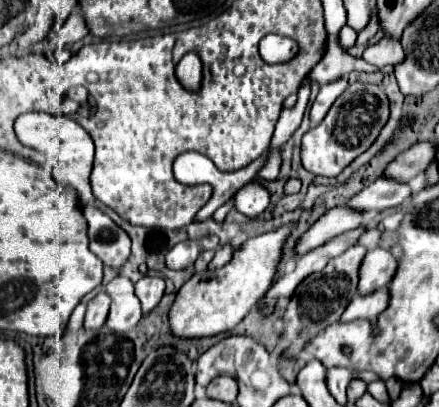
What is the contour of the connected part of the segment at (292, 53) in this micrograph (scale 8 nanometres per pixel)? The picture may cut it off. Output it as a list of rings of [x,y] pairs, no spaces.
[[[269,34],[261,40],[259,54],[267,64],[285,64],[299,54],[299,44],[293,38]]]

